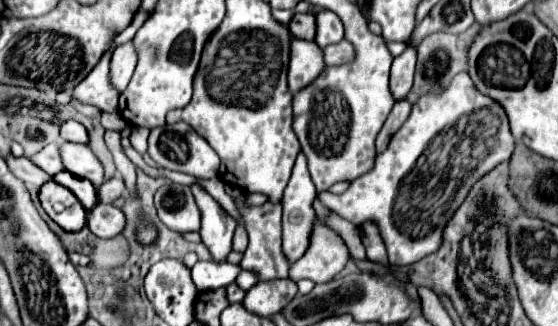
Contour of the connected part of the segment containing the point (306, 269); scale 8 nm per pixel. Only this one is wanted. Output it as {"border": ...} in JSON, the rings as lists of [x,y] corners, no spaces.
{"border":[[[316,218],[310,234],[310,246],[304,256],[296,260],[294,270],[290,270],[290,278],[294,282],[302,278],[310,278],[316,284],[328,282],[346,266],[348,260],[350,250],[344,238],[326,222]]]}

